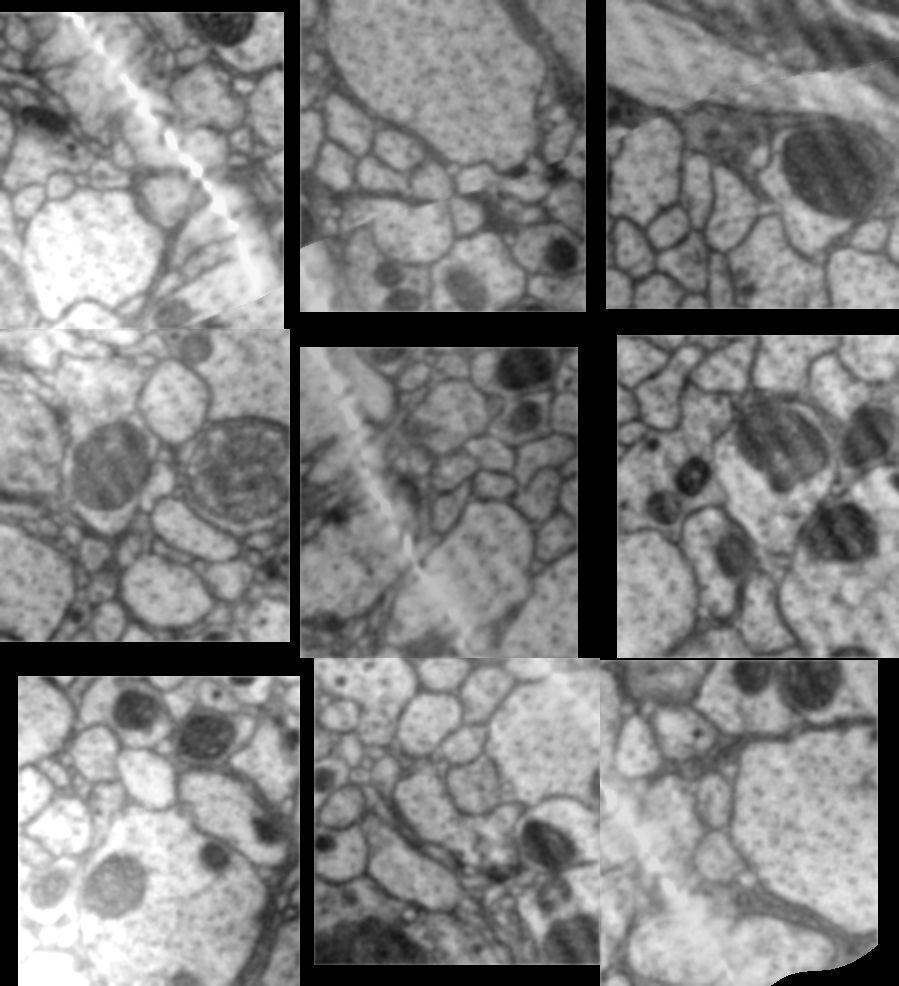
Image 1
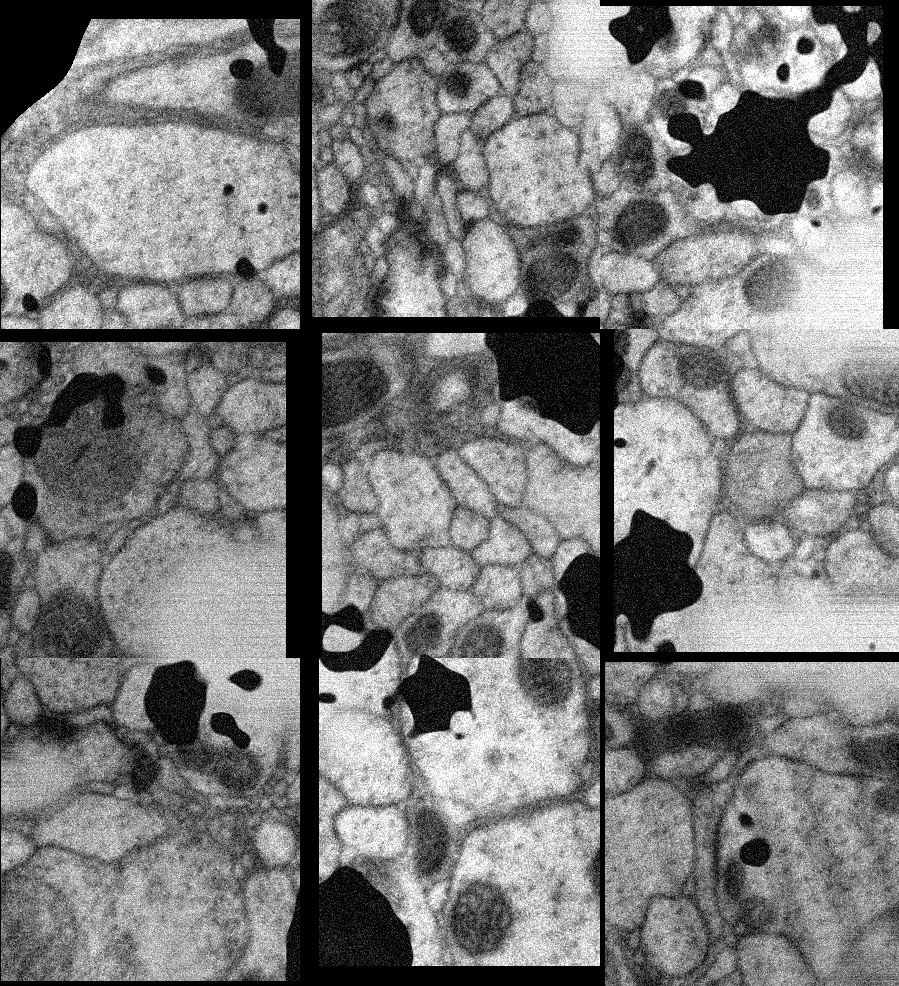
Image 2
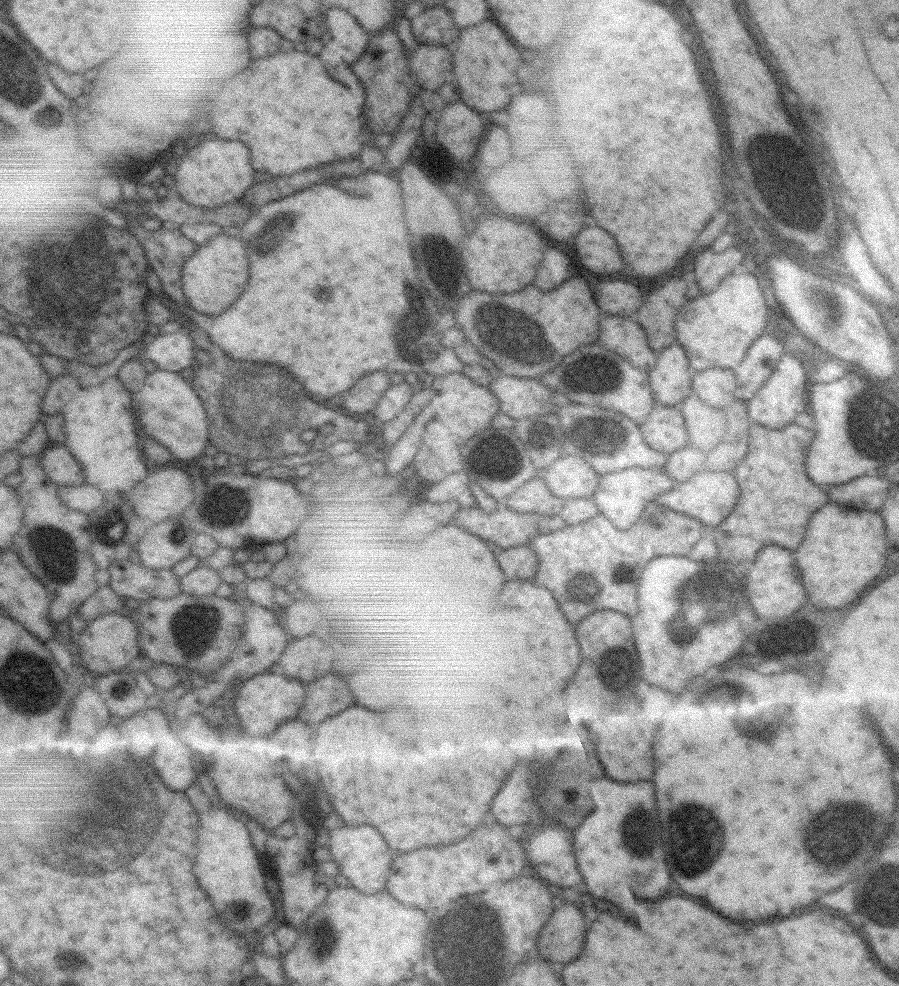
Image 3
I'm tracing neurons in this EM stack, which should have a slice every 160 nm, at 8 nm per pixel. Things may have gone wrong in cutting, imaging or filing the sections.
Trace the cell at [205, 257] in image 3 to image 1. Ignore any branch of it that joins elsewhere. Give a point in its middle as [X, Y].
[174, 402]

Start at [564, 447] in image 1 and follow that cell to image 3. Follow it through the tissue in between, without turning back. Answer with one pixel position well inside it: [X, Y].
[533, 497]

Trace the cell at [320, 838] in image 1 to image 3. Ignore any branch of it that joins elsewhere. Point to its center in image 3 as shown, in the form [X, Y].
[172, 760]

